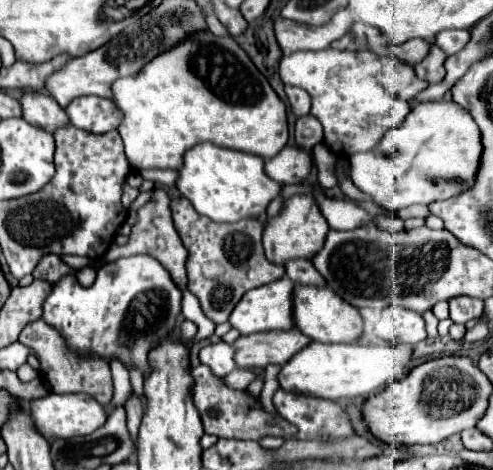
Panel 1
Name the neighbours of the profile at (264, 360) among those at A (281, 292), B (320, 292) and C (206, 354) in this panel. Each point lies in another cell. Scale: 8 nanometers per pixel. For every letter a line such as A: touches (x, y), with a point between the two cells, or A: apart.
A: touches (266, 331)
B: touches (303, 333)
C: touches (234, 356)

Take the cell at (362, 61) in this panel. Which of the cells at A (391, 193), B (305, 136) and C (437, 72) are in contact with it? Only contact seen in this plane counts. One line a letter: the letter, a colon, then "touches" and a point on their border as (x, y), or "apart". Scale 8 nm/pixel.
A: touches (380, 140)
B: touches (320, 124)
C: touches (419, 77)

